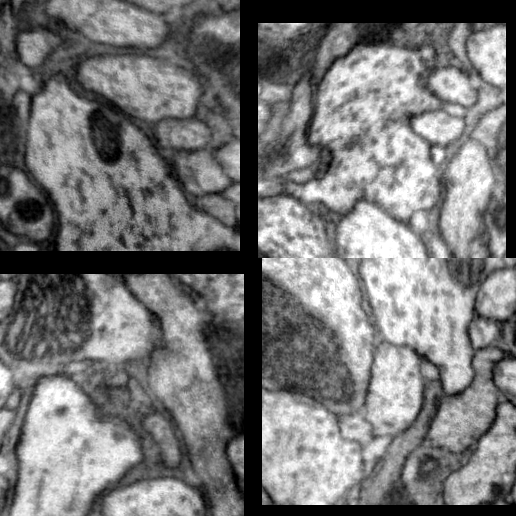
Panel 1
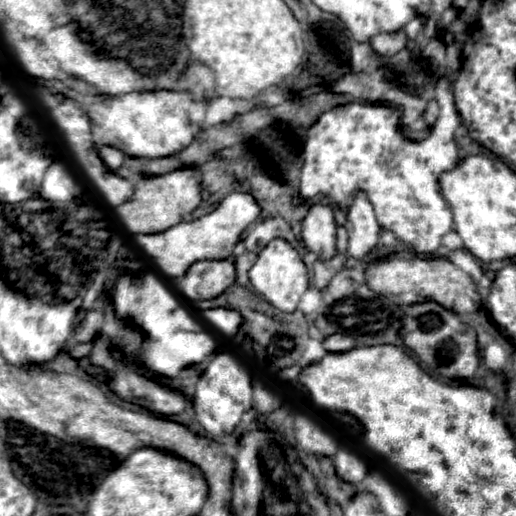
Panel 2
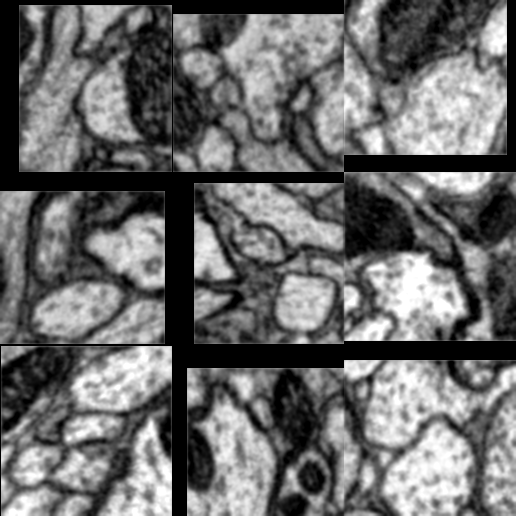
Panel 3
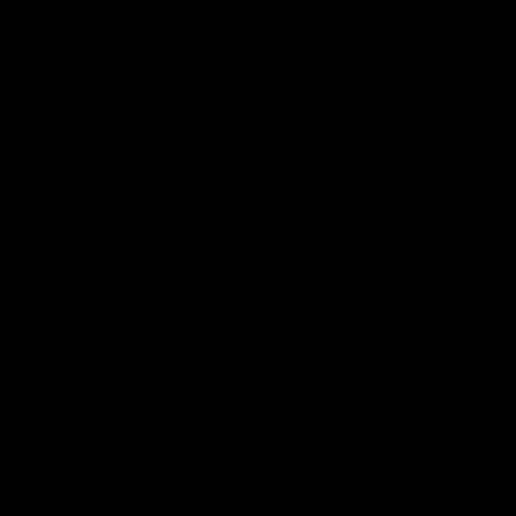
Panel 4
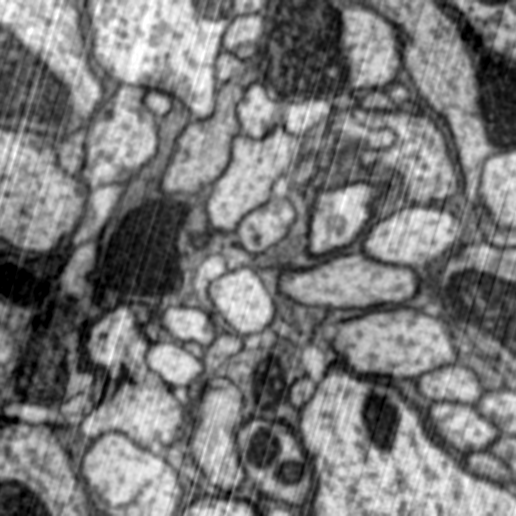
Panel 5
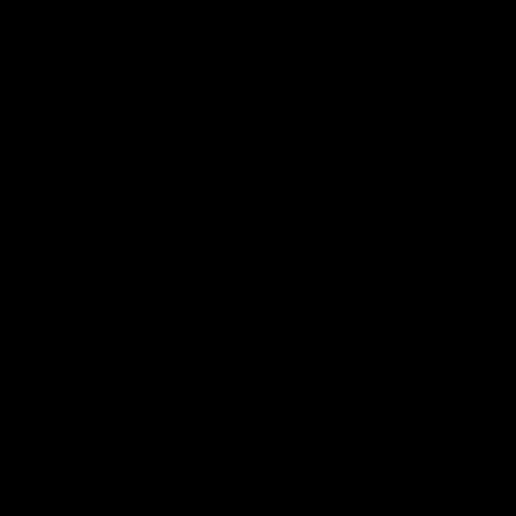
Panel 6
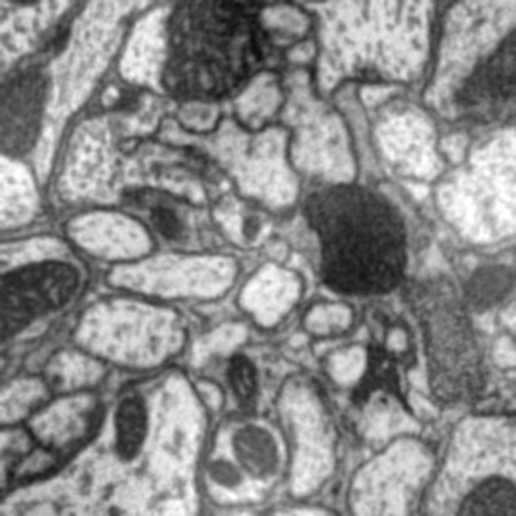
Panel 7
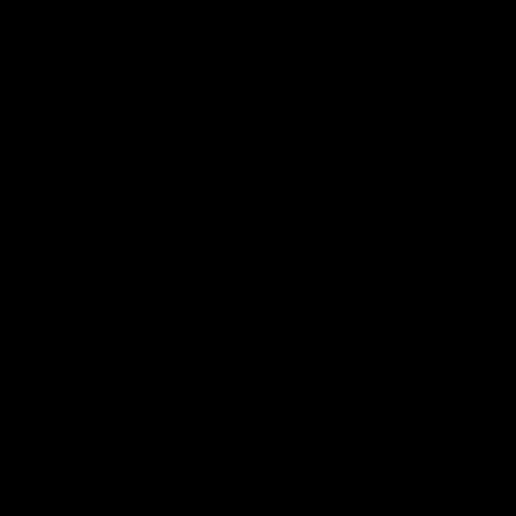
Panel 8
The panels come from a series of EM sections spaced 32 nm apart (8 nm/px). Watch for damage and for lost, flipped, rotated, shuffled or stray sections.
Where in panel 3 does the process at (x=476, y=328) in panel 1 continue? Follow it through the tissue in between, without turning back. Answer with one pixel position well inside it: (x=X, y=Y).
(x=225, y=91)

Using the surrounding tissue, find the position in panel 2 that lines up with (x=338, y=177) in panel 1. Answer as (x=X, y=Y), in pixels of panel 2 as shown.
(x=428, y=150)

